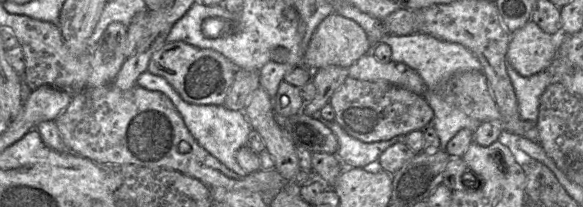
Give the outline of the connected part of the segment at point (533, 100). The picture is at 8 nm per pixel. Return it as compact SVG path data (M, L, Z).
M508 61L506 71L516 95L520 118L535 123L539 115L540 97L547 86L556 82L556 78L547 71L523 77Z

